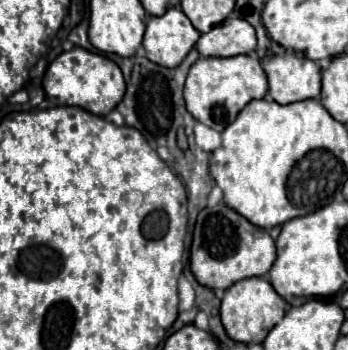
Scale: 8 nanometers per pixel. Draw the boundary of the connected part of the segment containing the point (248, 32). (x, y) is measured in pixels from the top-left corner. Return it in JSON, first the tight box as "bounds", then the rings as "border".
{"bounds":[196,18,256,56],"border":[[[226,18],[196,42],[200,56],[238,56],[256,50],[256,32],[242,18]]]}

